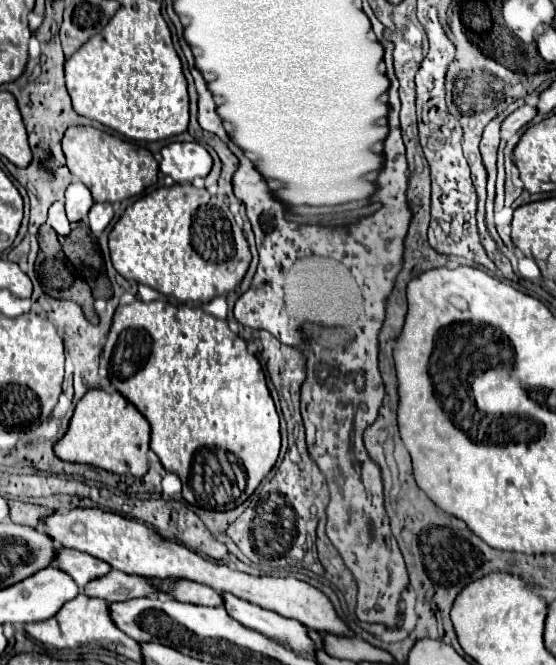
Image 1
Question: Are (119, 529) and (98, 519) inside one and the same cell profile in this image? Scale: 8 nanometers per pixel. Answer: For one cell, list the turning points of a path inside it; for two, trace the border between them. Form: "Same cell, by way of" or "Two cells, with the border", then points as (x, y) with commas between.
Same cell, by way of (109, 525)

